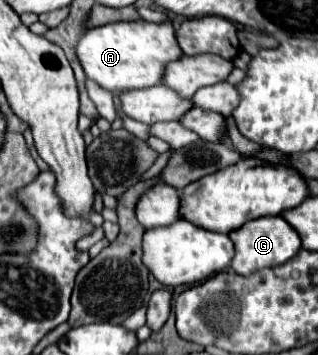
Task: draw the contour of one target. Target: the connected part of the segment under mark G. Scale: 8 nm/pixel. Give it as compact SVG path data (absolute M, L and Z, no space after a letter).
M261 217L261 219L247 221L243 227L231 231L229 239L235 245L235 257L231 261L231 267L239 275L249 275L257 269L281 265L301 249L301 239L297 237L295 229L291 229L291 225L281 221L281 217Z

